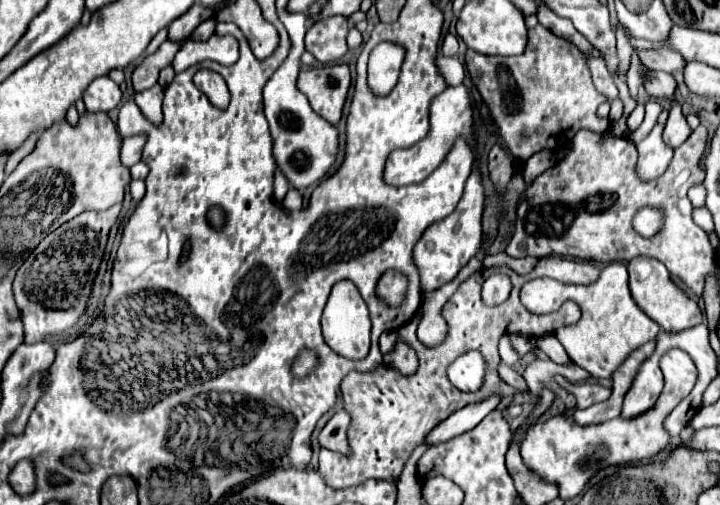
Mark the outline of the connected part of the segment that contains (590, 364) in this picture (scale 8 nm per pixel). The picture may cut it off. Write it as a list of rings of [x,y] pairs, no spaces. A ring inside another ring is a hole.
[[[613,262],[601,270],[597,282],[587,286],[561,284],[553,278],[539,278],[537,284],[523,286],[521,298],[549,298],[549,300],[573,300],[581,308],[581,320],[573,326],[565,326],[557,330],[557,340],[563,344],[571,360],[587,370],[595,378],[611,378],[611,374],[623,364],[623,360],[653,340],[661,330],[641,308],[635,306],[629,284],[627,284],[627,268],[621,262]]]

